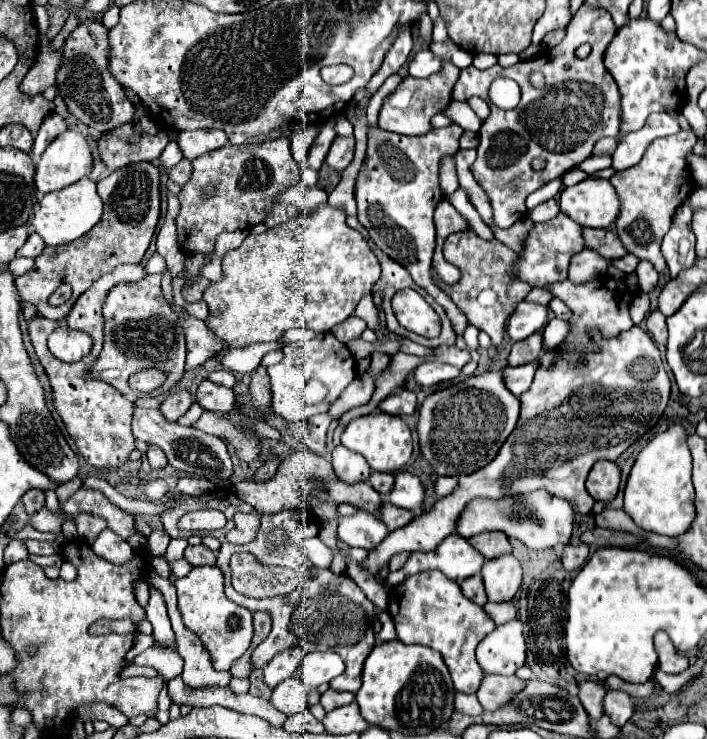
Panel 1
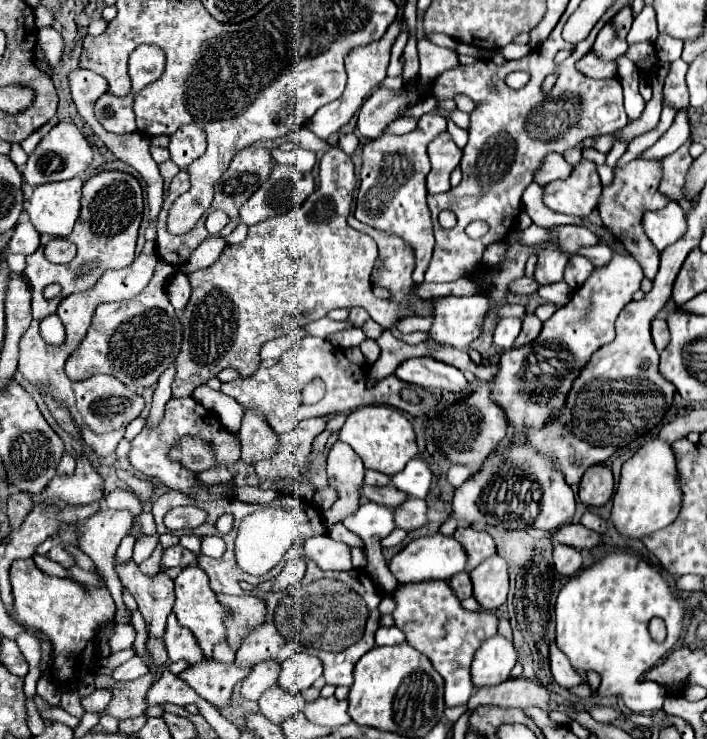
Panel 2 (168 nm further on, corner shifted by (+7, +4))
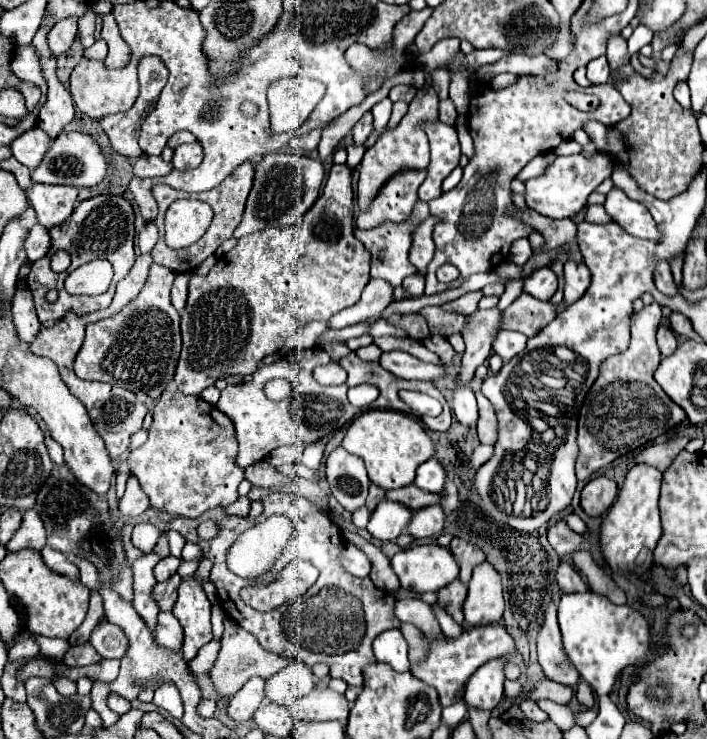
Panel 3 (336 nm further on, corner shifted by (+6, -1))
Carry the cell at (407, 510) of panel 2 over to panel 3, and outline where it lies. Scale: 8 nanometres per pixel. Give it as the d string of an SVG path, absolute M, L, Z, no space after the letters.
M430 505L430 507L424 507L424 509L414 513L414 517L408 525L408 533L412 537L418 537L418 539L440 535L444 529L444 521L446 521L446 515L444 515L442 507Z

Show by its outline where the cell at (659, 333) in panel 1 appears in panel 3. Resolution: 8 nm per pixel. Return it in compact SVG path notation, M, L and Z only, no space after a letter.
M660 325L660 329L658 329L658 347L660 347L662 357L672 355L676 351L676 347L678 347L678 339L676 339L674 331L670 327L666 327L666 325Z

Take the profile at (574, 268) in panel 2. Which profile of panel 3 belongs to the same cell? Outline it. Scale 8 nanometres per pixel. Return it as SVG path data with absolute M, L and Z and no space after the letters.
M566 261L564 265L564 301L574 303L578 301L590 285L590 271L584 263Z

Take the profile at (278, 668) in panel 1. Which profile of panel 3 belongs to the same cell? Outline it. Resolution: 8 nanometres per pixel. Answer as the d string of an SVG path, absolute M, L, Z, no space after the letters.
M250 677L246 685L230 699L226 713L234 721L248 721L264 701L264 679Z

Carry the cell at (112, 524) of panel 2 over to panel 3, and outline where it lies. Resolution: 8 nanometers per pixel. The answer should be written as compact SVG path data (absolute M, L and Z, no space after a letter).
M130 477L128 479L128 485L126 485L126 493L124 497L120 499L120 513L124 517L138 517L142 515L146 509L148 509L148 497L146 493L142 491L140 483L136 477Z

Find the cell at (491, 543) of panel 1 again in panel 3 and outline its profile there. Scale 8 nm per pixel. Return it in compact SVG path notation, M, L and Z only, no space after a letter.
M452 539L452 543L448 545L448 549L452 551L452 555L456 557L456 561L460 565L458 579L462 583L468 583L470 575L472 575L472 569L486 559L484 553L482 553L482 549L478 549L476 545L472 545L472 543L464 541L464 539Z

